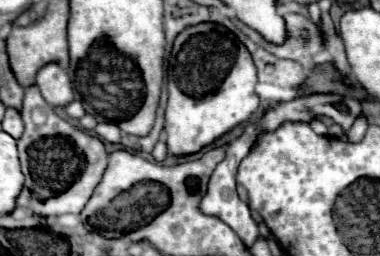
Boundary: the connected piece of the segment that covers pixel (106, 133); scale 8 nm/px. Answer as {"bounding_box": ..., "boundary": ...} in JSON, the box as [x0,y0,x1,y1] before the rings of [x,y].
{"bounding_box":[96,122,122,144],"boundary":[[[112,122],[98,124],[96,126],[96,134],[98,134],[98,138],[102,138],[106,142],[112,142],[112,144],[118,144],[120,142],[120,136],[122,136],[120,128],[116,128],[116,124],[112,124]]]}

